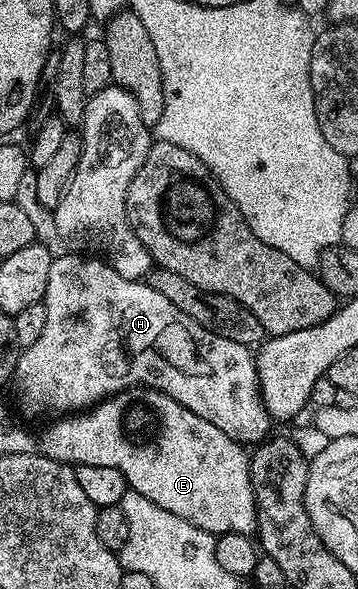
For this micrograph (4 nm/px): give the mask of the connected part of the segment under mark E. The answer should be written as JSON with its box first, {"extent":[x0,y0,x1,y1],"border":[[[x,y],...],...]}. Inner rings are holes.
{"extent":[38,387,257,537],"border":[[[136,387],[134,389],[122,389],[119,393],[114,393],[112,397],[105,397],[97,405],[91,406],[90,409],[82,410],[78,413],[60,416],[43,434],[39,437],[38,452],[49,459],[63,461],[69,466],[92,465],[93,467],[117,467],[121,475],[125,475],[127,488],[132,493],[145,495],[149,503],[157,503],[157,507],[165,507],[165,511],[173,511],[181,519],[193,523],[198,529],[204,529],[206,533],[240,533],[246,537],[251,537],[257,530],[257,507],[255,506],[255,496],[253,495],[253,483],[251,482],[251,459],[248,450],[240,442],[233,440],[221,427],[213,427],[209,419],[201,419],[189,407],[181,407],[177,399],[162,393],[160,389],[149,389],[146,387]]]}

